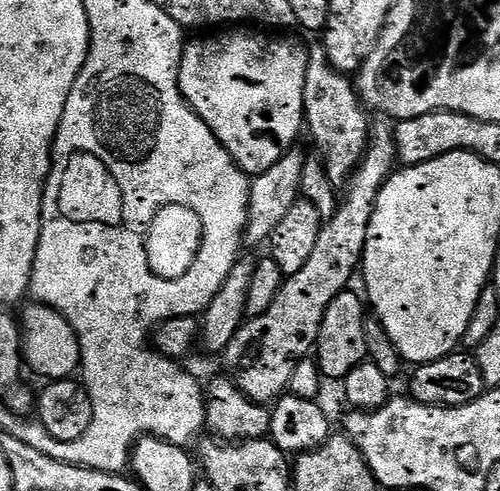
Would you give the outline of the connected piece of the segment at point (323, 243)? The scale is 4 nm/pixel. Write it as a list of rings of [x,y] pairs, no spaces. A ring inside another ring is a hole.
[[[386,119],[379,122],[379,125],[377,122],[371,128],[370,145],[354,172],[350,174],[350,179],[344,186],[344,196],[338,202],[337,211],[323,224],[320,239],[316,239],[316,248],[312,251],[308,263],[304,263],[300,271],[289,274],[282,282],[280,295],[276,295],[276,303],[272,303],[272,307],[268,307],[264,315],[249,318],[238,328],[232,343],[228,343],[224,354],[225,372],[234,380],[236,387],[240,387],[240,391],[253,401],[273,403],[289,390],[292,371],[296,371],[301,361],[307,360],[317,346],[318,332],[332,299],[336,299],[336,295],[347,292],[349,285],[346,284],[359,272],[362,252],[368,239],[368,223],[372,223],[374,204],[380,195],[382,184],[391,173],[395,172],[398,156],[394,146],[394,125]]]

